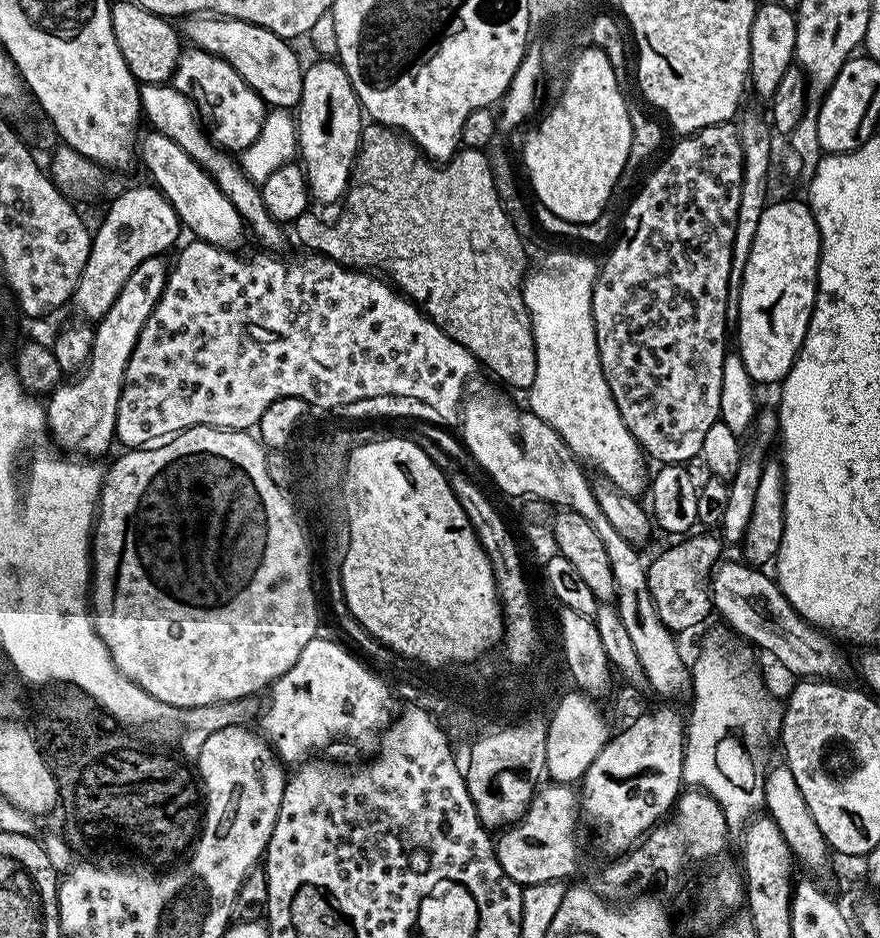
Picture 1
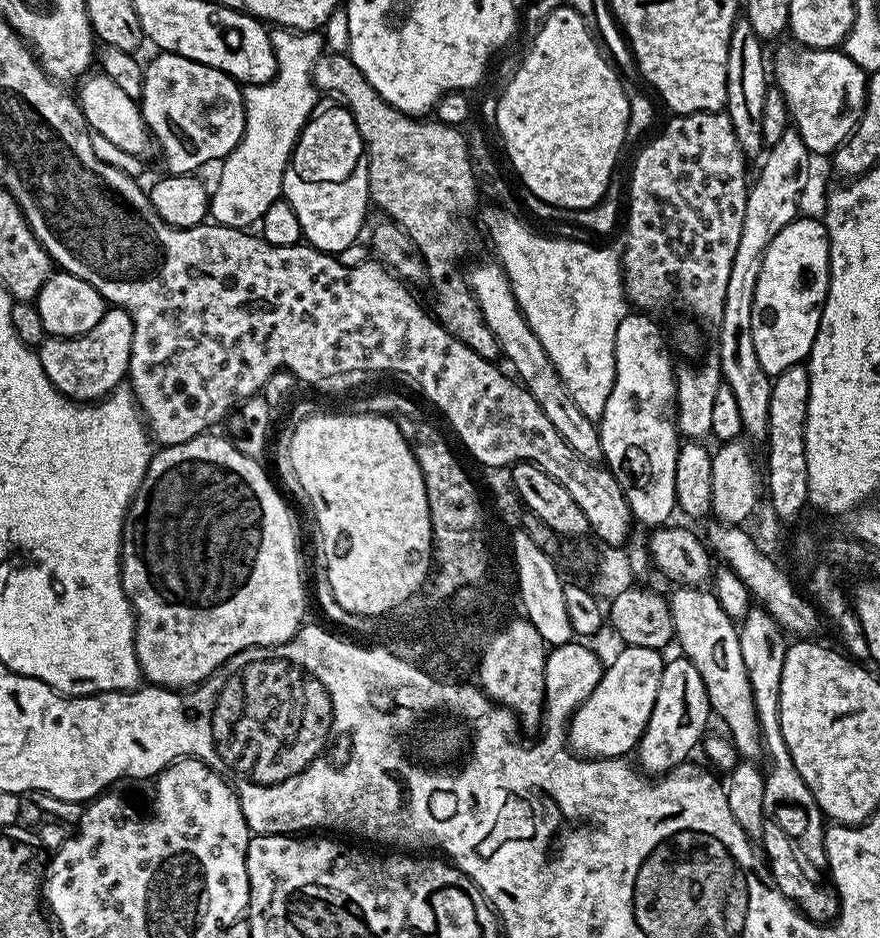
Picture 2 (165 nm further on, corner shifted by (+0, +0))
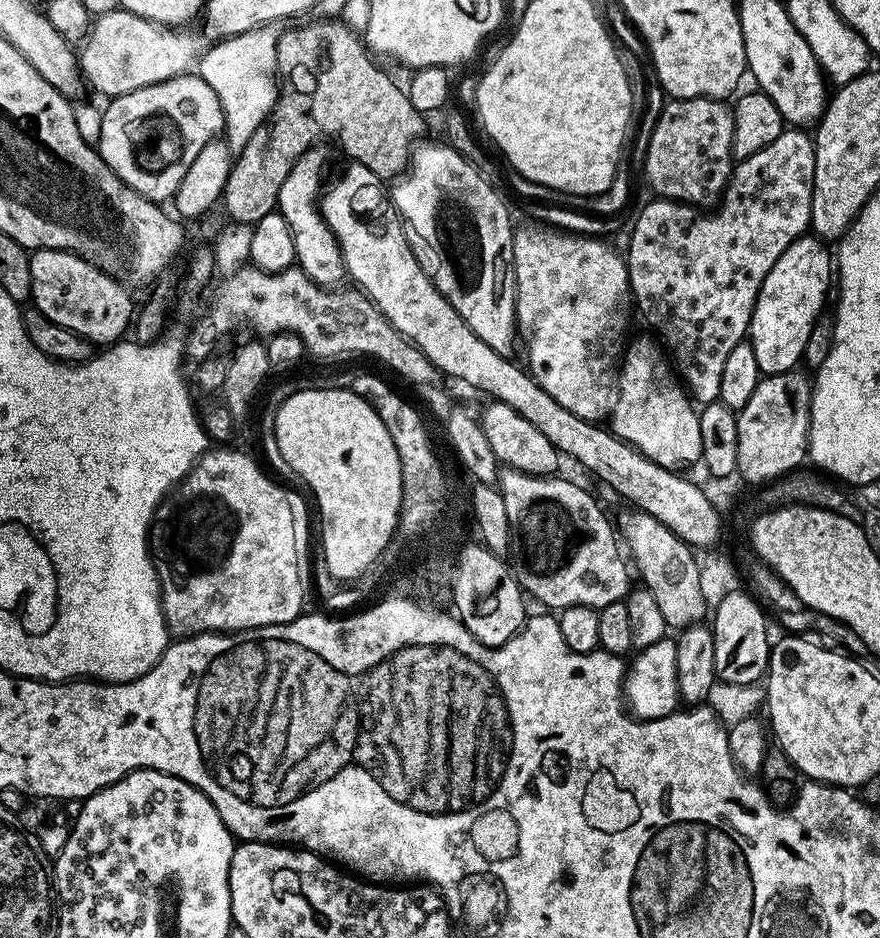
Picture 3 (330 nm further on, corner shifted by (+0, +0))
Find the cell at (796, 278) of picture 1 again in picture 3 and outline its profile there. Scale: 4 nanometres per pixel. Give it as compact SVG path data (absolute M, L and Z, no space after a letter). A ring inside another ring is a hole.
M805 234L786 246L782 258L770 266L770 274L766 274L758 290L752 324L748 327L754 358L758 358L764 376L791 372L801 363L806 338L810 338L814 322L825 311L824 299L828 296L828 287L834 284L834 256L831 251L828 253L828 248L825 241Z

